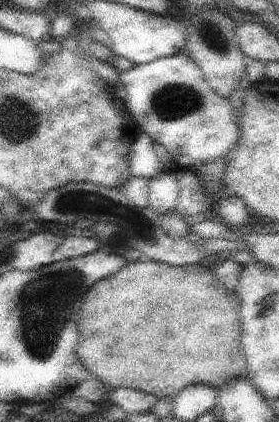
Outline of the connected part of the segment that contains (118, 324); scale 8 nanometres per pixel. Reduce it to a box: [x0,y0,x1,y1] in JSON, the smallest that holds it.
[76,259,248,397]

